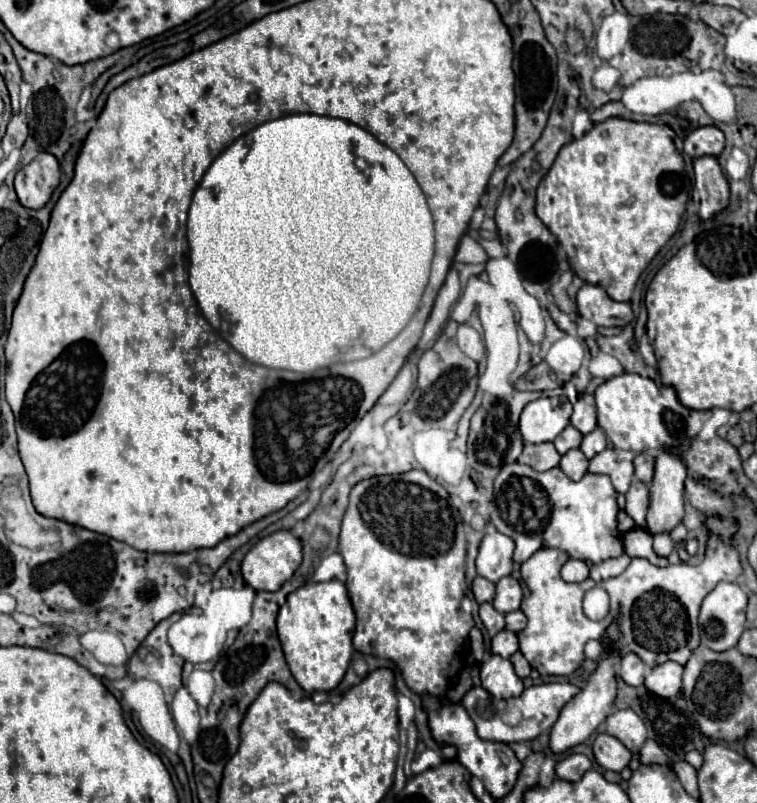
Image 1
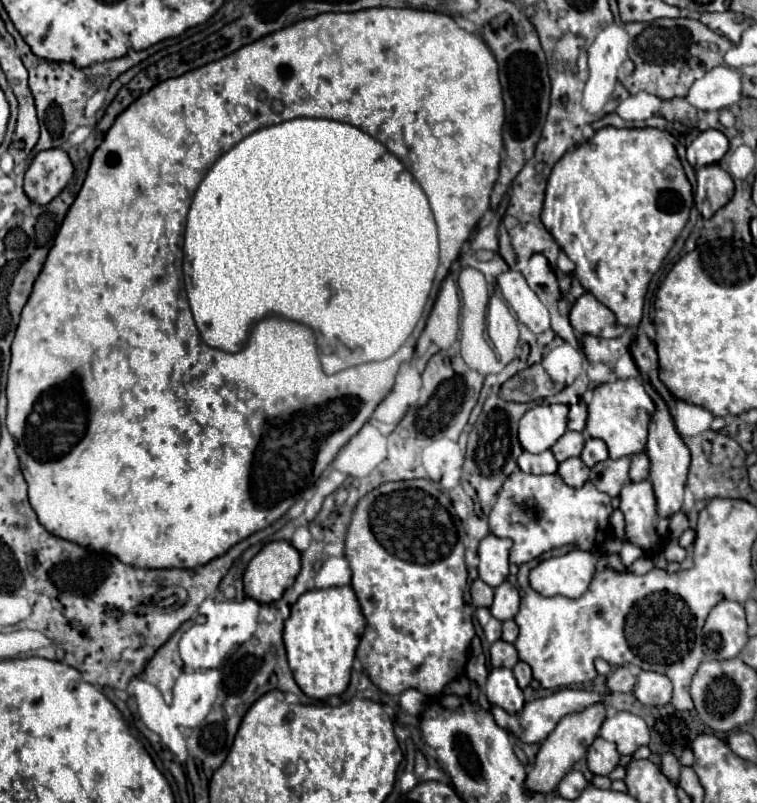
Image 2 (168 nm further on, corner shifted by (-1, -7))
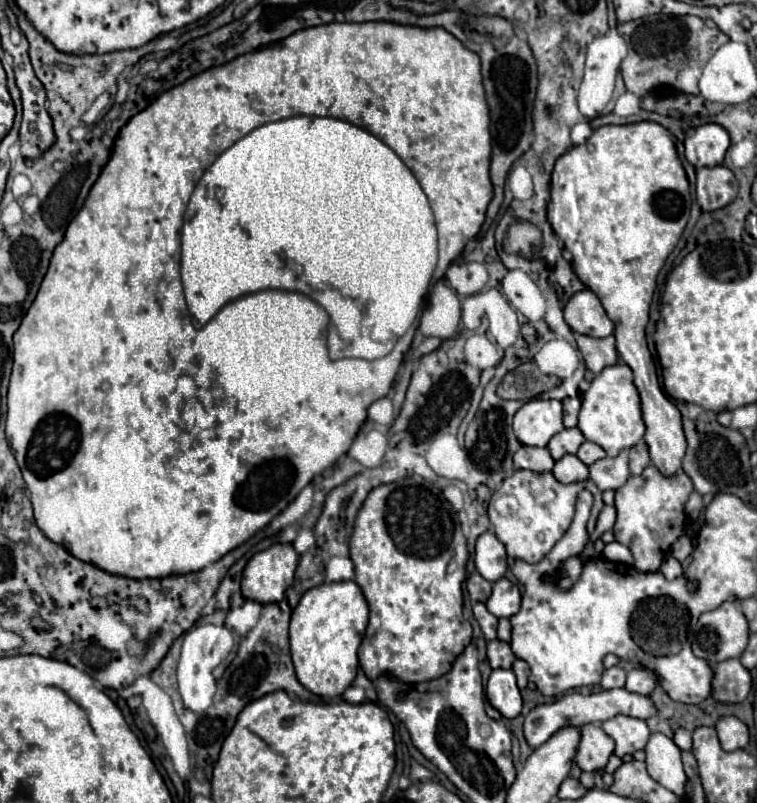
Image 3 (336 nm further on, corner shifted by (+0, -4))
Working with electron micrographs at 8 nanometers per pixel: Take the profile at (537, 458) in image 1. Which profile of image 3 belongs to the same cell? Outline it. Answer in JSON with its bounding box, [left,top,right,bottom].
[514,446,554,472]

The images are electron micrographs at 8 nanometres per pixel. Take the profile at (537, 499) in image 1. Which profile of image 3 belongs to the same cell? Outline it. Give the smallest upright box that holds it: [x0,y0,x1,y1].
[488,470,604,564]

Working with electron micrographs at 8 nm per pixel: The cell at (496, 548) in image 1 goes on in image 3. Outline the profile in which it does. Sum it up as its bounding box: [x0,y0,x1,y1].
[474,532,508,582]

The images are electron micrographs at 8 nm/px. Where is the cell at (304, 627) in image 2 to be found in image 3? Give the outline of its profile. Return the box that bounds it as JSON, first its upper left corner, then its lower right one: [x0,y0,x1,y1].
[290,580,368,696]

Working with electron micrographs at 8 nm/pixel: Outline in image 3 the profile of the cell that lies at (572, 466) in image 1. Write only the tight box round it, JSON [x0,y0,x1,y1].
[552,454,588,484]

